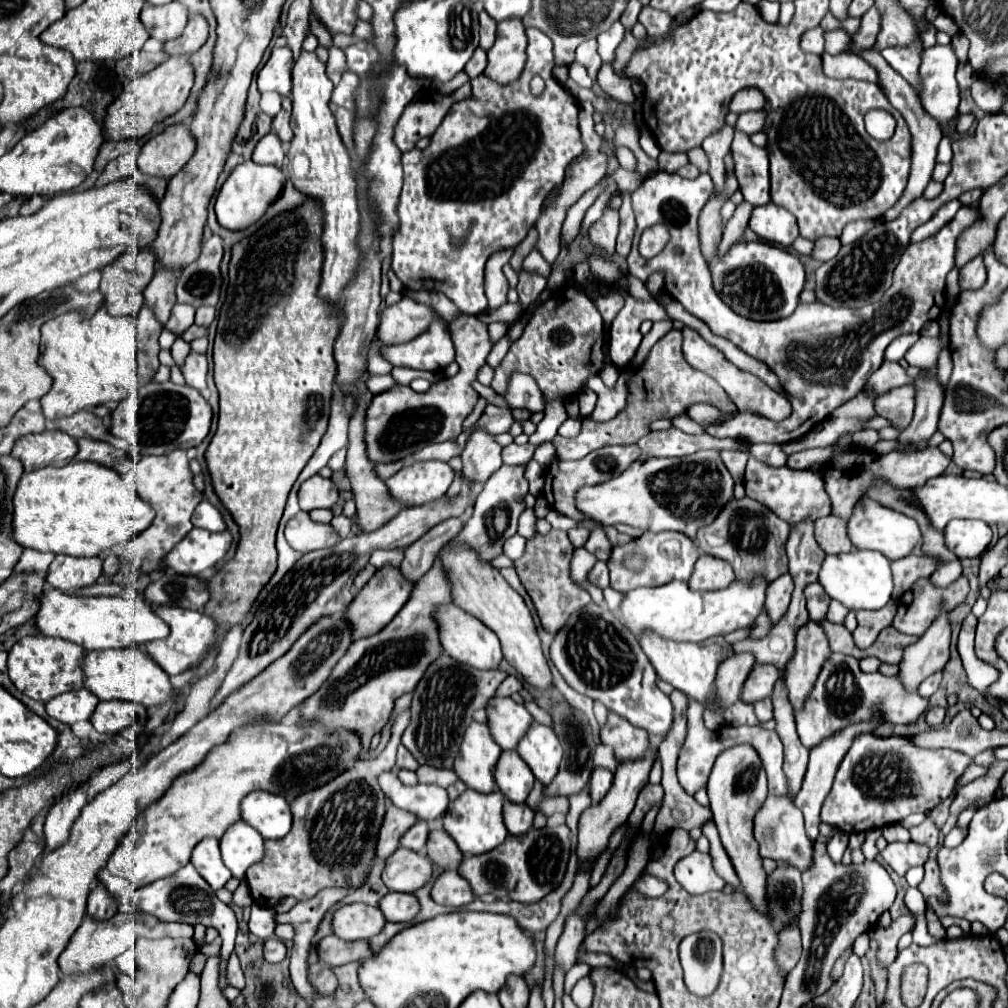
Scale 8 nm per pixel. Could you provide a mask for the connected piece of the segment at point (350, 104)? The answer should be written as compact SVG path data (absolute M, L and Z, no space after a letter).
M345 71L341 83L333 89L331 101L335 105L339 105L339 107L345 107L349 111L355 111L355 89L357 89L357 85L361 85L361 79L355 73Z

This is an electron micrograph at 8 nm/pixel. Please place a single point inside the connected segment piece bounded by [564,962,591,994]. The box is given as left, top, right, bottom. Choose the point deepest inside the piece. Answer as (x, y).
(579, 970)

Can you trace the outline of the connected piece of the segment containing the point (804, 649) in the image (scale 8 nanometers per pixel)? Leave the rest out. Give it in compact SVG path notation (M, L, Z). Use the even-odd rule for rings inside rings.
M807 623L797 633L797 649L793 659L787 663L785 687L789 691L789 701L793 709L801 709L813 683L829 659L831 647L827 635L819 623Z

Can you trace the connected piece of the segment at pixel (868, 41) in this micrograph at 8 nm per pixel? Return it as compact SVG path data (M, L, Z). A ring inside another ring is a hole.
M871 7L863 19L861 19L861 27L857 29L857 33L853 33L853 49L849 49L851 55L859 55L861 49L867 49L871 45L875 45L875 39L877 39L877 33L879 33L879 25L881 23L881 17L879 17L879 11L875 7Z

